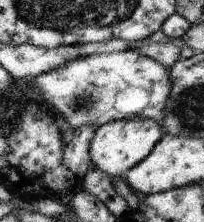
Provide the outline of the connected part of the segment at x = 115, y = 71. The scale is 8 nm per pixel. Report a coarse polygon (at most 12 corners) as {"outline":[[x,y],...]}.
{"outline":[[79,55],[29,82],[77,129],[165,117],[169,69]]}

